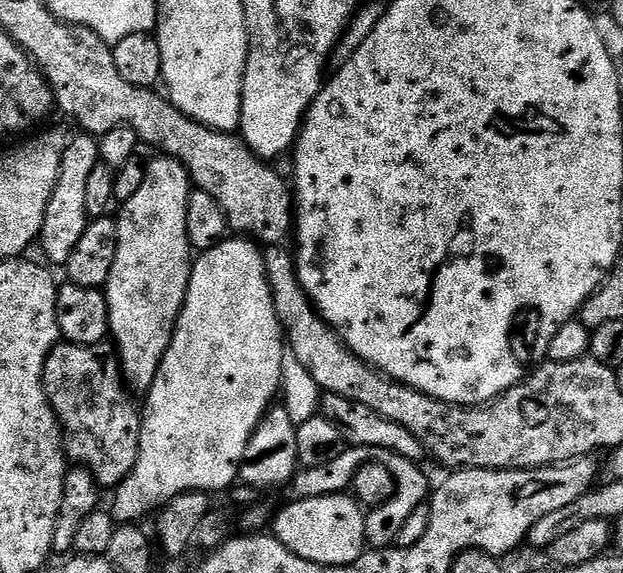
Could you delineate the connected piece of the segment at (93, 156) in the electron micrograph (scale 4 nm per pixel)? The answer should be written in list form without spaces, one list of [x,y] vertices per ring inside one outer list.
[[[86,132],[76,133],[76,138],[72,137],[65,148],[65,156],[61,156],[61,168],[57,176],[57,184],[53,188],[53,196],[45,208],[45,220],[43,227],[39,229],[37,239],[38,245],[43,245],[43,254],[51,262],[65,264],[69,256],[73,256],[73,248],[77,248],[77,240],[81,240],[81,232],[85,232],[89,221],[85,212],[85,187],[89,176],[93,173],[93,168],[100,165],[99,144],[92,135]]]

